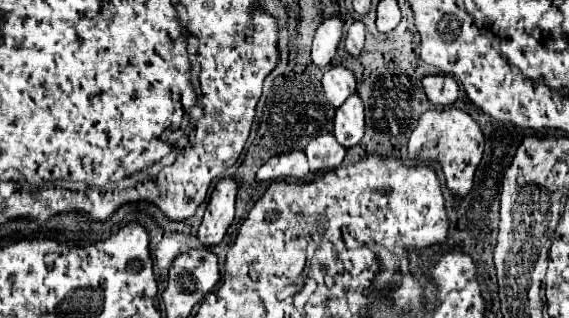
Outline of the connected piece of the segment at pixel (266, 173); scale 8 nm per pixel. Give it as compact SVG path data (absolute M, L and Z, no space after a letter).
M289 152L265 162L257 172L257 180L267 180L267 182L289 180L289 178L303 180L307 174L309 174L309 166L305 152Z

